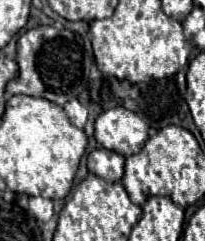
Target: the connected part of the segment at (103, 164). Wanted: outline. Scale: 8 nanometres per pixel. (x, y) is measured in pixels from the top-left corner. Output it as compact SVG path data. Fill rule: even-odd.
M95 149L87 157L87 169L93 175L105 179L107 183L121 181L121 177L123 177L123 163L125 163L123 155L119 155L115 151L107 151L107 149Z

